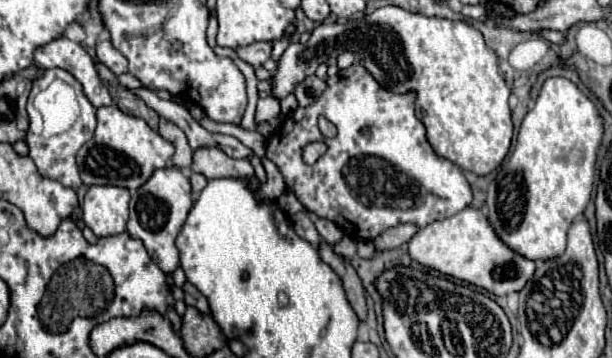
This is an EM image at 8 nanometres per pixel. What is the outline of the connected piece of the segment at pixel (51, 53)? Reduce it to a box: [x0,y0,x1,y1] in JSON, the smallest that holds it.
[33,36,113,108]

